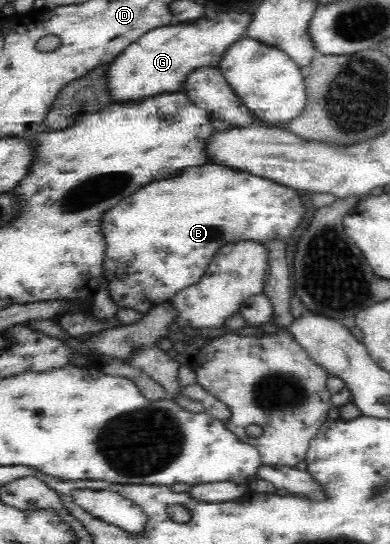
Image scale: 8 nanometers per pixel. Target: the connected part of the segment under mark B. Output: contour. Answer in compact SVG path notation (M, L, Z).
M222 165L190 167L174 179L154 181L144 185L120 201L110 213L104 213L100 221L102 236L106 242L103 275L108 279L110 297L119 307L131 307L146 314L151 305L171 300L178 291L194 285L213 261L215 253L226 243L248 239L265 245L274 240L287 241L300 227L307 209L297 190L266 181L265 177L246 177L246 173L234 173L234 169L222 169Z

